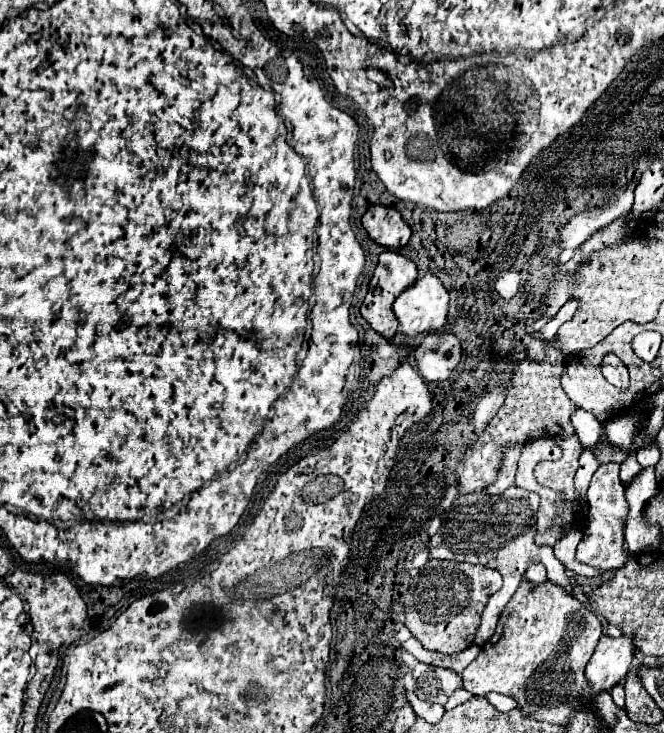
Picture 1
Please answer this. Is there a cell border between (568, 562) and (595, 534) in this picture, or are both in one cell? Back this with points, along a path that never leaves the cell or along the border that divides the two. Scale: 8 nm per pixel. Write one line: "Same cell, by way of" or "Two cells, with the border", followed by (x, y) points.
Two cells, with the border (587, 509), (588, 525), (586, 525), (581, 543), (577, 546), (575, 558), (580, 563), (588, 564), (602, 571)

